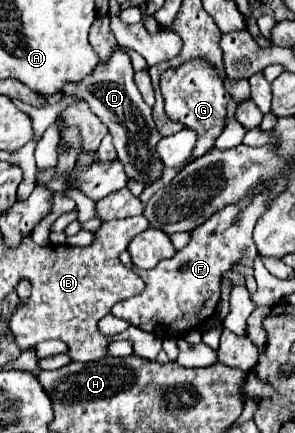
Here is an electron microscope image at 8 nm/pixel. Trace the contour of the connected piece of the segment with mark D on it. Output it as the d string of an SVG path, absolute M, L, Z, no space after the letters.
M113 53L107 61L101 61L85 79L77 83L67 81L63 85L63 95L79 97L93 109L93 113L97 113L101 121L105 121L109 133L113 135L113 145L117 149L119 161L125 167L127 177L137 179L141 183L151 183L161 177L163 169L155 153L155 145L161 139L161 135L153 125L151 107L141 99L141 93L133 81L133 73L135 71L131 67L129 57L125 53Z

